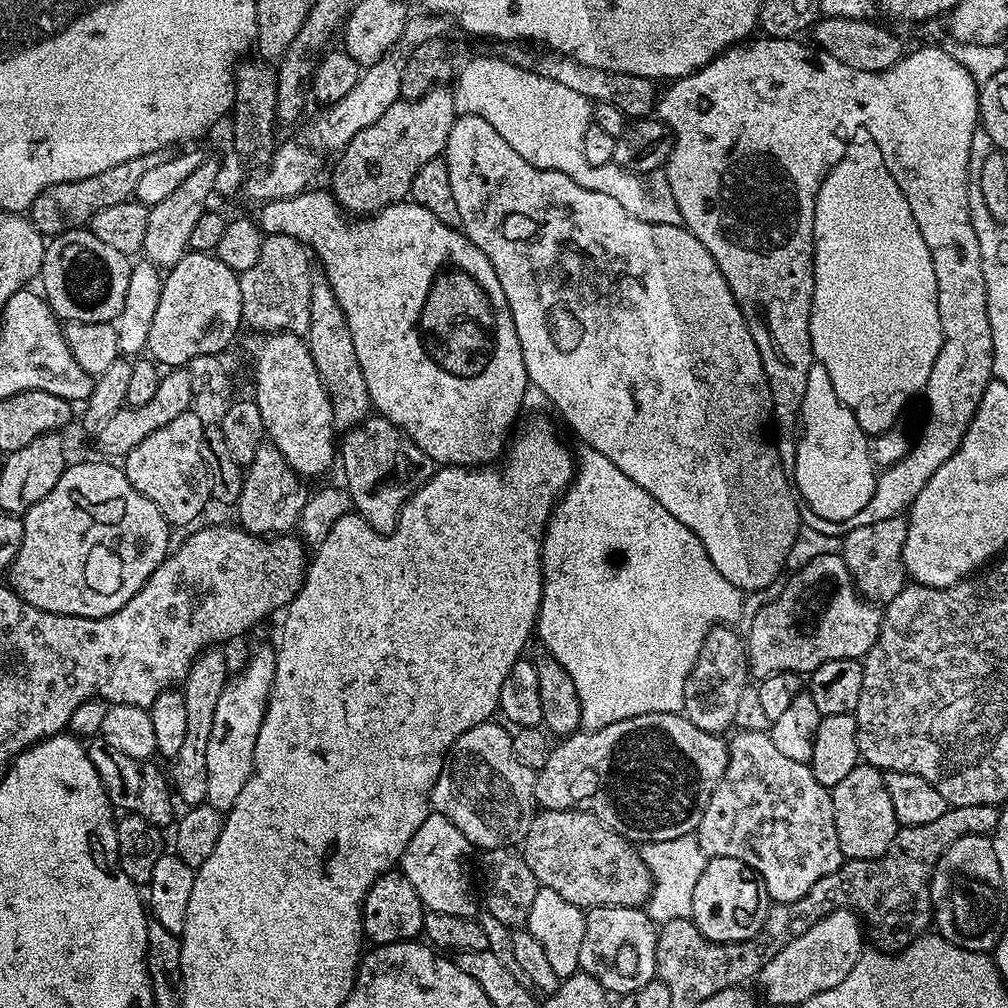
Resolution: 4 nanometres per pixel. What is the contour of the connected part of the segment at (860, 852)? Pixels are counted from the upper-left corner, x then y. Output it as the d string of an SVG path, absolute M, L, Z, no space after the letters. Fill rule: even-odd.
M860 762L830 791L842 854L850 860L873 860L886 855L892 839L896 836L898 825L894 806L890 803L890 794L886 794L884 773L879 768Z

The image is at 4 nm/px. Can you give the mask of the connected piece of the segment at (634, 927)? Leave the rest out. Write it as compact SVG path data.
M593 908L584 917L584 933L582 934L582 954L580 968L589 972L609 993L623 994L633 992L646 986L656 975L656 933L657 925L648 916L647 911L640 908Z

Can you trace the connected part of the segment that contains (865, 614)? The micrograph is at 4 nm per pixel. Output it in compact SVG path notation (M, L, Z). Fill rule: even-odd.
M823 554L793 571L788 577L788 585L769 604L764 604L757 610L756 617L752 620L752 629L746 632L748 671L753 677L763 678L779 672L810 674L818 666L822 666L822 662L838 658L860 660L868 655L880 636L882 612L871 600L861 596L843 555Z

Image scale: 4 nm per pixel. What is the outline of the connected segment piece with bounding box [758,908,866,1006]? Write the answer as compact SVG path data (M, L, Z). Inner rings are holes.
M839 908L814 922L806 934L798 934L794 942L778 950L778 954L774 954L774 958L770 958L761 970L758 983L764 987L764 996L770 1003L798 1006L814 998L814 994L822 994L830 990L830 986L838 986L838 982L854 970L865 948L866 928L861 917L849 909Z

